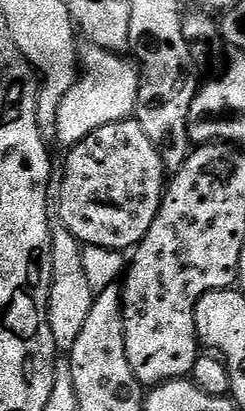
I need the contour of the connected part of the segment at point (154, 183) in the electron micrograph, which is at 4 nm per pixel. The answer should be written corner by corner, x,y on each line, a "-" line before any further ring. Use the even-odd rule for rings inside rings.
136,118
99,126
86,140
68,149
63,179
62,216
82,245
132,250
151,230
167,187
159,150
143,134

